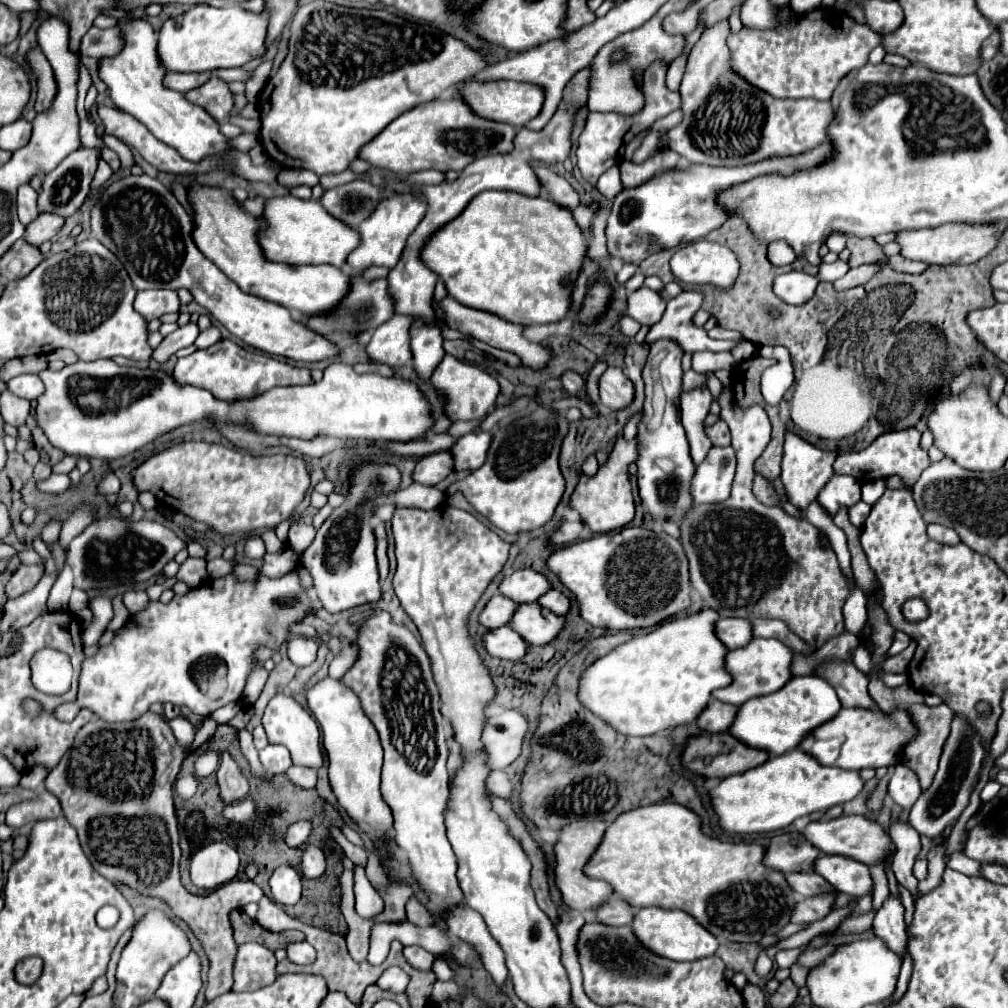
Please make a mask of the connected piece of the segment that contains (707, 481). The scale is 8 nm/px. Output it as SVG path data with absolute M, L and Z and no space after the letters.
M732 446L712 448L692 478L694 504L716 504L728 500L736 472L736 452Z

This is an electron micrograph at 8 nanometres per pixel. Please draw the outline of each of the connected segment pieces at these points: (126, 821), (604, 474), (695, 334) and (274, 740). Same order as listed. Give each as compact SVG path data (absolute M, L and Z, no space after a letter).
M148 710L132 722L104 722L100 718L92 718L76 734L72 748L62 756L60 764L46 776L44 786L60 800L62 814L76 828L86 858L104 878L108 878L116 886L124 884L142 896L154 896L164 900L174 910L174 914L190 926L210 960L206 988L208 1002L232 988L232 964L236 954L236 942L232 938L228 912L240 908L242 904L258 902L262 898L262 890L252 880L230 880L208 894L190 894L180 884L180 846L172 800L172 782L180 770L184 756L186 752L174 742L172 730L166 724L164 716L156 712Z
M618 440L608 462L600 466L598 474L594 478L580 476L580 482L572 494L570 506L580 512L580 518L592 532L610 532L616 528L626 526L634 518L634 498L632 488L628 482L628 464L636 460L636 442L630 440Z
M682 292L676 298L668 300L668 308L662 320L650 326L650 332L646 334L646 342L652 344L656 340L666 338L680 344L680 348L690 354L700 350L722 352L736 346L736 342L730 340L712 340L702 326L696 326L692 322L700 304L702 304L702 294L698 292Z
M276 694L262 716L262 726L268 734L268 742L270 744L282 744L290 750L294 764L304 764L310 768L322 768L324 764L324 754L320 748L320 730L316 720L310 716L308 710L304 710L292 696L288 694Z

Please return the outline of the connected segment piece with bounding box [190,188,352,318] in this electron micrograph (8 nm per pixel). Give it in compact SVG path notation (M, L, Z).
M196 188L190 194L190 202L194 208L196 230L192 232L196 246L200 252L214 262L230 280L240 284L246 294L260 296L264 300L272 300L296 314L302 316L318 316L318 314L332 314L344 294L350 290L350 276L330 264L291 266L288 264L274 264L264 260L260 246L256 242L256 230L260 228L260 218L246 214L238 208L238 202L232 194L222 190L206 190Z

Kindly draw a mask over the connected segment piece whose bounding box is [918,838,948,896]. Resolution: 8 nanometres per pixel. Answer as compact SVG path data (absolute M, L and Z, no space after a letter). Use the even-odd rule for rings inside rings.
M944 838L944 842L936 842L928 854L926 854L926 864L928 864L928 878L922 880L918 884L918 892L920 896L932 888L936 888L936 884L940 882L942 878L942 872L944 872L944 852L946 852L946 844L948 844L948 838Z

